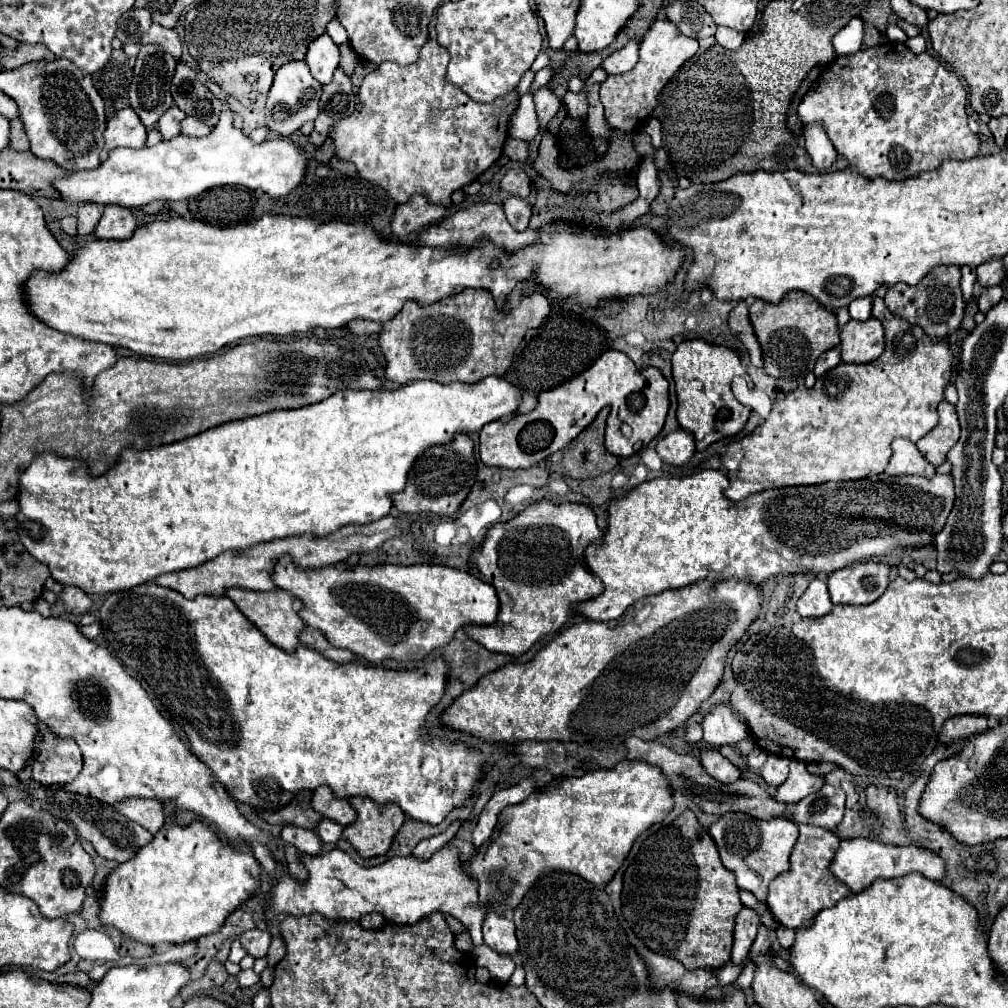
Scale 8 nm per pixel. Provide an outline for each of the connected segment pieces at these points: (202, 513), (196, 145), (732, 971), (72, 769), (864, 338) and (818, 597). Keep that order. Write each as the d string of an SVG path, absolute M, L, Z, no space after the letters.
M485 377L481 381L477 381L475 385L467 385L467 383L451 383L451 385L441 385L437 381L413 381L407 383L399 389L393 391L353 391L353 389L339 389L335 391L331 397L301 407L301 409L291 409L291 411L273 411L261 417L251 417L251 419L243 419L237 423L227 423L227 425L219 425L211 431L199 433L191 439L185 439L183 443L171 443L171 447L157 447L151 451L133 451L127 449L123 451L123 455L119 457L119 463L107 471L101 477L91 477L87 467L83 463L77 461L69 461L63 457L57 457L53 453L45 453L39 459L35 459L35 463L31 465L31 469L27 469L21 477L21 495L19 495L19 515L17 515L17 523L19 523L19 535L23 539L23 545L27 547L27 551L39 559L41 563L49 565L51 577L59 583L59 585L73 585L83 589L85 593L115 593L115 591L125 591L131 589L135 585L143 585L153 581L159 575L165 573L175 573L175 571L183 571L183 569L191 569L191 567L199 567L205 561L211 561L219 555L223 555L225 551L233 551L233 553L243 553L255 545L261 543L269 543L275 539L287 539L293 535L311 535L311 537L327 537L335 531L339 531L345 525L369 525L373 521L379 521L383 517L389 515L391 507L393 507L393 495L401 493L405 489L407 483L407 475L413 467L413 463L419 459L419 455L423 455L427 449L435 447L435 445L445 445L451 443L455 435L459 433L467 433L473 435L477 433L483 425L491 423L491 421L499 421L503 415L509 413L517 413L517 407L521 405L523 395L521 391L509 383L503 377Z
M225 107L217 129L205 137L179 135L153 147L115 149L103 167L71 173L67 179L55 181L55 189L61 191L63 201L115 203L121 207L143 207L155 199L183 201L221 185L243 185L247 189L261 187L271 197L283 197L303 179L305 163L307 157L301 149L287 139L271 139L253 145L249 137L233 127L233 113Z
M727 963L727 965L723 965L721 969L715 971L715 977L717 977L719 985L729 985L729 983L733 983L733 981L739 977L741 969L743 969L743 967L737 967L737 969L735 969L735 967L731 967L731 963Z
M43 729L43 741L33 761L33 779L41 785L65 785L81 773L81 767L83 759L75 741L59 739L49 729Z
M873 317L863 323L849 321L841 331L843 363L871 363L879 359L883 349L883 325Z
M815 577L803 597L797 603L797 611L801 617L823 617L833 609L827 583L819 577Z

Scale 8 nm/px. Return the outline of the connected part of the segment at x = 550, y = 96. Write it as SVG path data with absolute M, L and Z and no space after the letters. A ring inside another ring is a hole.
M547 87L539 89L539 91L533 95L533 99L535 99L535 111L537 111L537 117L539 117L539 125L541 125L541 127L547 127L547 123L555 117L561 101L559 101L557 95L555 95L551 89L547 89Z

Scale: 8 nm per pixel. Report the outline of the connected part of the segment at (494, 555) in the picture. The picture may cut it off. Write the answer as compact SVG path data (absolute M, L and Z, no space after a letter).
M549 499L531 503L527 509L517 513L507 523L497 523L491 527L491 533L487 535L483 547L471 555L471 567L477 565L477 571L483 581L491 583L497 589L497 597L501 601L499 617L493 625L487 627L467 627L465 633L495 653L505 653L519 657L527 653L537 641L541 641L545 635L559 631L567 619L571 619L577 611L575 605L583 603L587 599L597 597L603 593L603 583L599 577L595 577L587 563L585 563L585 549L589 545L601 547L603 543L603 531L597 527L597 519L591 507L583 503L561 503L555 505Z

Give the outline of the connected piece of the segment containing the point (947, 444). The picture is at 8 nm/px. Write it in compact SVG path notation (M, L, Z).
M941 401L937 411L939 411L939 425L917 441L917 449L921 451L921 455L935 467L945 461L947 451L959 439L959 421L955 407L949 401Z

